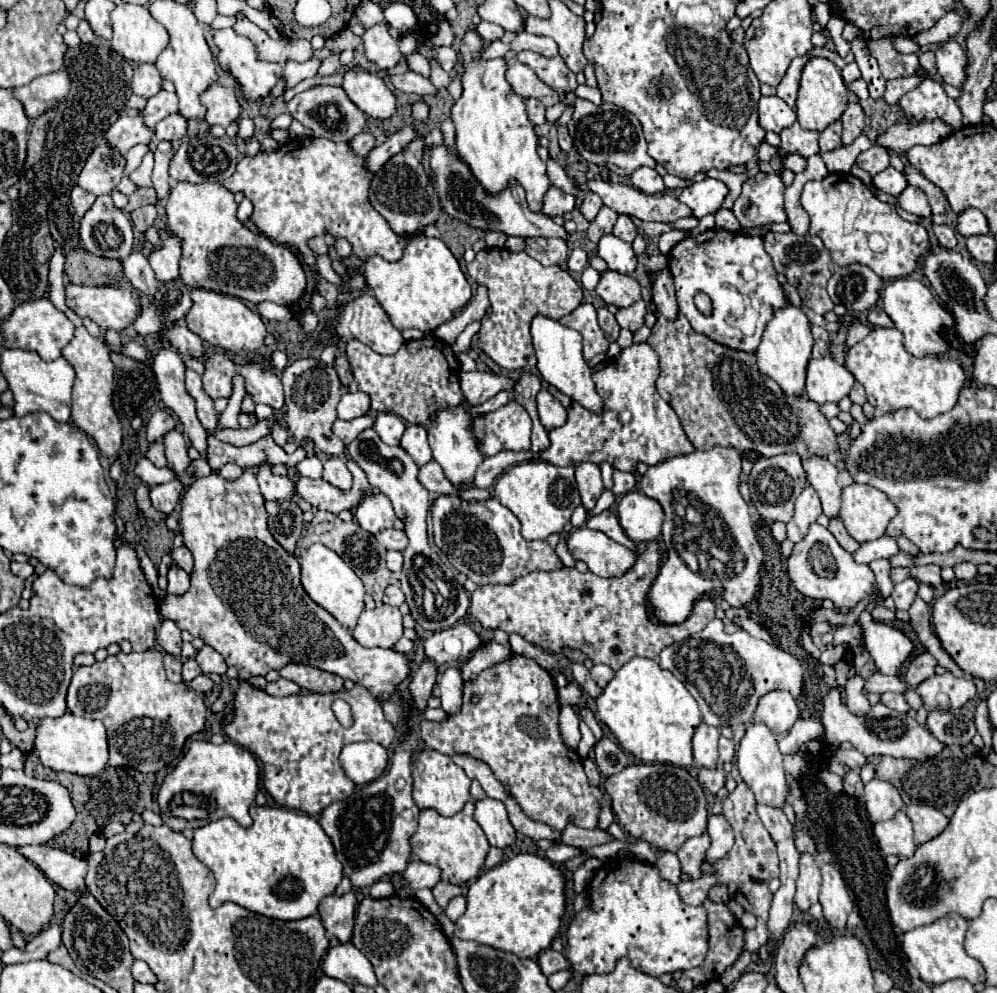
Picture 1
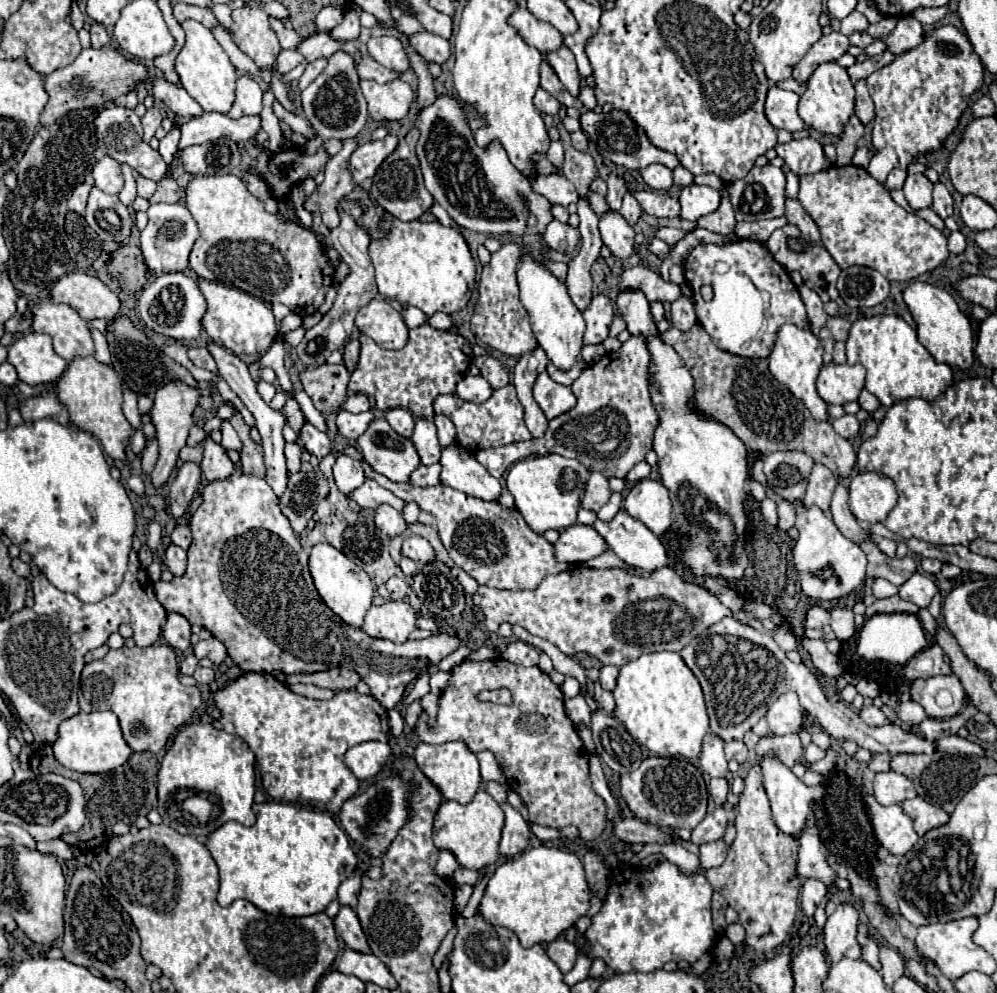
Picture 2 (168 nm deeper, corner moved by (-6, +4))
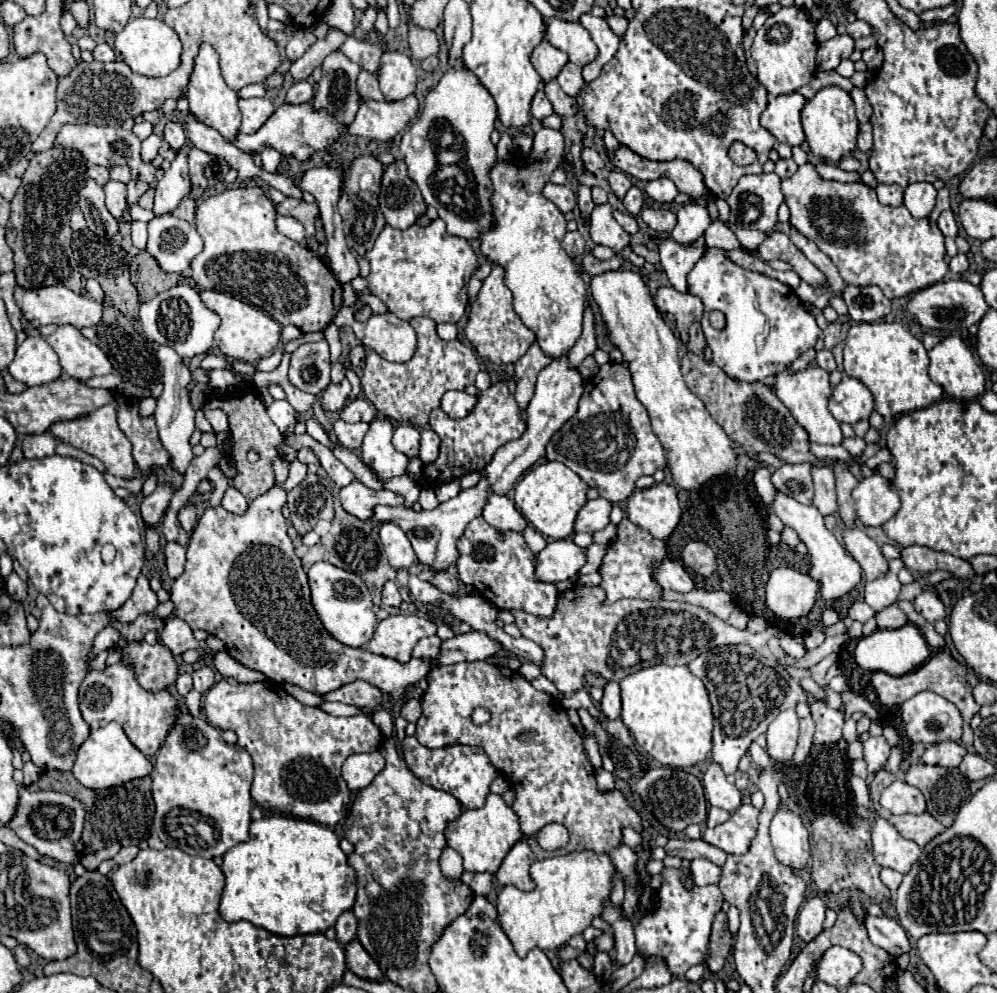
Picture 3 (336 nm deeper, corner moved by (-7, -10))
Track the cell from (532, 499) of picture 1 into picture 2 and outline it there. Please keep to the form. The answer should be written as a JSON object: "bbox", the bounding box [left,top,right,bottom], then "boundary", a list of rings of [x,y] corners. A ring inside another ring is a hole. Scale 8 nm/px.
{"bbox":[507,454,589,534],"boundary":[[[559,454],[531,456],[513,464],[507,472],[507,490],[515,498],[515,508],[525,518],[527,526],[543,534],[547,530],[565,530],[577,522],[579,496],[589,478],[589,470],[579,460],[569,460]]]}

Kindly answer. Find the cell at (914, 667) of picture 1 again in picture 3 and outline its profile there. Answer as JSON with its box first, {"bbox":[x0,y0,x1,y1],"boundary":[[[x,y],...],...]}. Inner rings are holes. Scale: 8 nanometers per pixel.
{"bbox":[872,650,980,746],"boundary":[[[940,650],[938,654],[930,656],[918,670],[910,672],[910,674],[904,674],[904,676],[890,676],[886,672],[872,672],[872,684],[874,684],[874,690],[878,694],[878,700],[882,706],[886,708],[892,708],[894,704],[902,704],[906,702],[908,698],[912,698],[914,694],[918,692],[924,692],[924,690],[932,690],[944,698],[948,698],[960,712],[962,712],[962,718],[964,718],[964,734],[962,734],[962,742],[966,746],[972,746],[972,740],[974,740],[974,734],[972,734],[972,728],[970,728],[970,720],[972,716],[980,710],[980,706],[974,702],[972,698],[972,686],[968,684],[966,680],[966,666],[958,660],[952,658],[952,654],[948,650]]]}

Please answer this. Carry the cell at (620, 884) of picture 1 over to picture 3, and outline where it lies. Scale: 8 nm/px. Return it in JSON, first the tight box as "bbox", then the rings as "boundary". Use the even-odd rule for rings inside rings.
{"bbox":[634,868,724,976],"boundary":[[[666,868],[662,876],[664,884],[658,890],[656,910],[646,914],[634,928],[636,946],[642,956],[662,956],[674,976],[684,976],[690,966],[704,962],[708,952],[710,926],[714,916],[720,912],[724,898],[718,886],[694,886],[694,890],[686,890],[680,882],[682,872],[676,868]]]}

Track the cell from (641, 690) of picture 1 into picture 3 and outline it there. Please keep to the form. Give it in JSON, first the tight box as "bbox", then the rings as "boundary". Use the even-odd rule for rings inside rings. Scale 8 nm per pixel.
{"bbox":[620,666,712,768],"boundary":[[[650,666],[628,674],[620,680],[622,688],[622,722],[628,726],[640,752],[668,768],[688,768],[708,758],[712,750],[712,706],[708,690],[700,678],[696,678],[688,666]]]}

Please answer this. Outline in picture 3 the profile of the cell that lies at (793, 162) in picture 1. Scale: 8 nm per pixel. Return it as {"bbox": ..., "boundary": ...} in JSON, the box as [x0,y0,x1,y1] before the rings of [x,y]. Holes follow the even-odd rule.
{"bbox":[816,162,860,182],"boundary":[[[818,162],[816,170],[822,178],[826,180],[838,180],[838,182],[860,182],[860,174],[858,172],[846,172],[842,168],[838,168],[836,164],[830,162]]]}

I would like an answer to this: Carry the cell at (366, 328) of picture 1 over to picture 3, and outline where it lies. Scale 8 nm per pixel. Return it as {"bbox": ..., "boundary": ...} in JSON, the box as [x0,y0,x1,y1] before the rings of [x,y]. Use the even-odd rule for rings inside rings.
{"bbox":[333,306,416,362],"boundary":[[[342,306],[334,317],[333,323],[338,327],[350,326],[356,334],[356,338],[366,346],[372,348],[374,352],[378,352],[382,358],[390,360],[390,362],[408,362],[412,358],[412,354],[416,352],[416,332],[410,326],[410,322],[404,322],[400,318],[396,318],[392,312],[386,314],[374,314],[370,316],[370,320],[366,322],[358,322],[354,320],[354,314],[343,309],[351,309],[348,306]]]}

